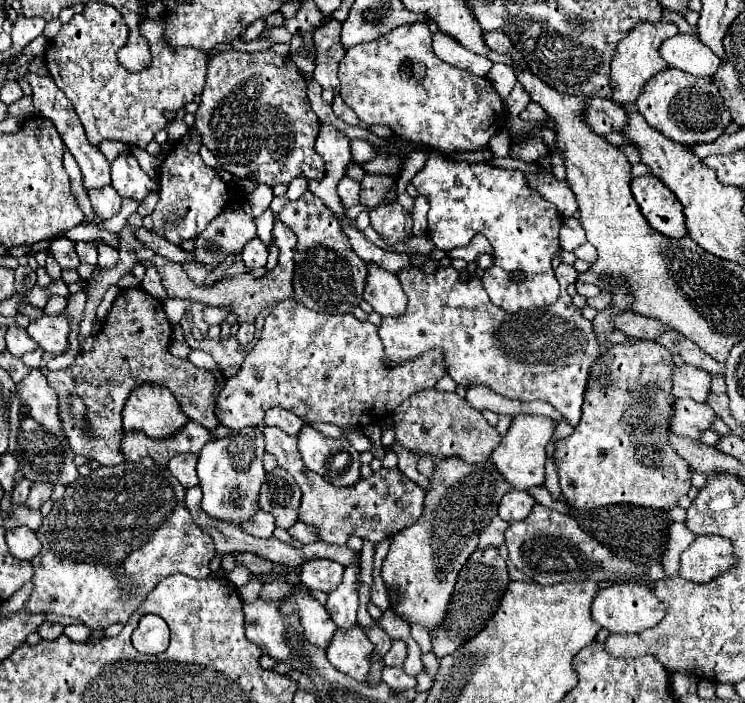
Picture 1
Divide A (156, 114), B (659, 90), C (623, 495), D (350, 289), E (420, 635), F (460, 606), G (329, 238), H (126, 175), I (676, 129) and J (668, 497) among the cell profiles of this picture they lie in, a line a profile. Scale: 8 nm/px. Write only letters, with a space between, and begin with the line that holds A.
A
B I
C J
D G
E
F
H

